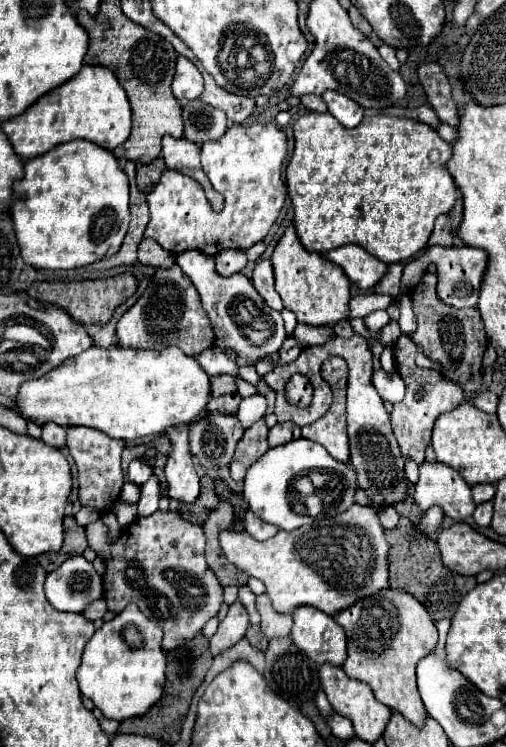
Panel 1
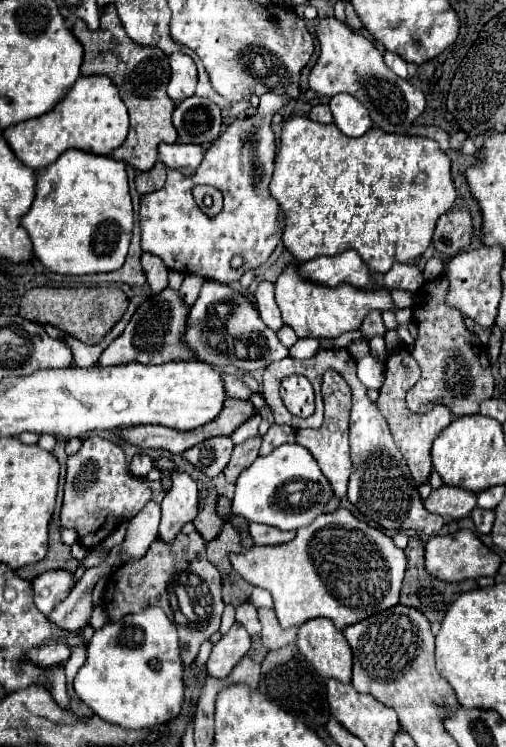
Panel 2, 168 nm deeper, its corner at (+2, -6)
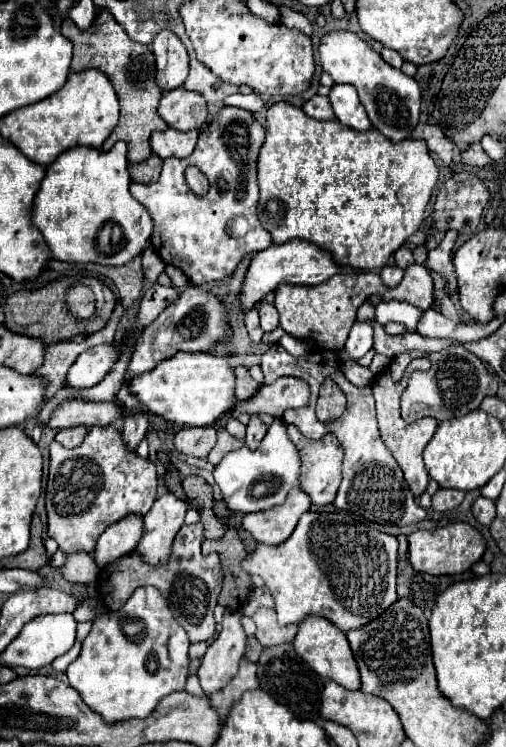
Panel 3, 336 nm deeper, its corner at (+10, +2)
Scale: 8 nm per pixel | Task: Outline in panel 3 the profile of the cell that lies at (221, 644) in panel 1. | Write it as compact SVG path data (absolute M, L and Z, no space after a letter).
M225 611L223 629L217 639L209 645L205 659L199 667L199 681L205 695L217 693L223 689L239 669L239 661L245 653L245 631L241 627L239 611Z

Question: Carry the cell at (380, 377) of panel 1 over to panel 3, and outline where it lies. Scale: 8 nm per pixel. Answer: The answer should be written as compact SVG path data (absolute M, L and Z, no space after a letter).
M355 321L349 331L349 339L345 343L345 351L353 359L359 359L371 347L373 347L373 325L369 321Z

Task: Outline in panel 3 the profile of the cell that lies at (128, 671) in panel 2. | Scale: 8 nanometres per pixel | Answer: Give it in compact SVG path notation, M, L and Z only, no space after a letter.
M141 587L119 609L105 613L93 621L91 633L83 641L79 657L67 667L69 685L77 689L81 699L109 723L121 723L129 719L145 719L157 707L159 699L185 689L189 667L189 637L185 629L175 621L165 597L157 587Z

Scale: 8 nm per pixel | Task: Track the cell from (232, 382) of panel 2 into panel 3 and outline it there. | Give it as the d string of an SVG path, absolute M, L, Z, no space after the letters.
M237 367L237 369L235 369L235 375L237 375L237 399L239 399L239 401L251 399L251 397L259 391L261 383L257 383L257 381L249 375L249 369L247 369L247 367Z

